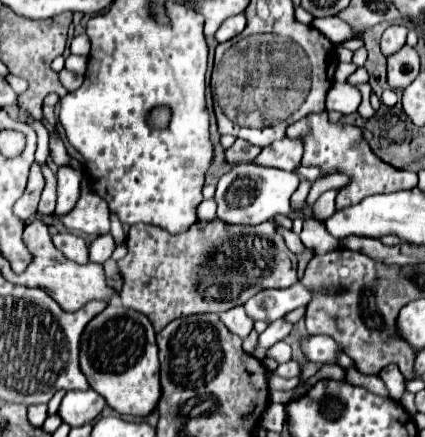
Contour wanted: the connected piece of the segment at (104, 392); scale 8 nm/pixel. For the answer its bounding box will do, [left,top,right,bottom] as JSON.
[80,302,160,416]

